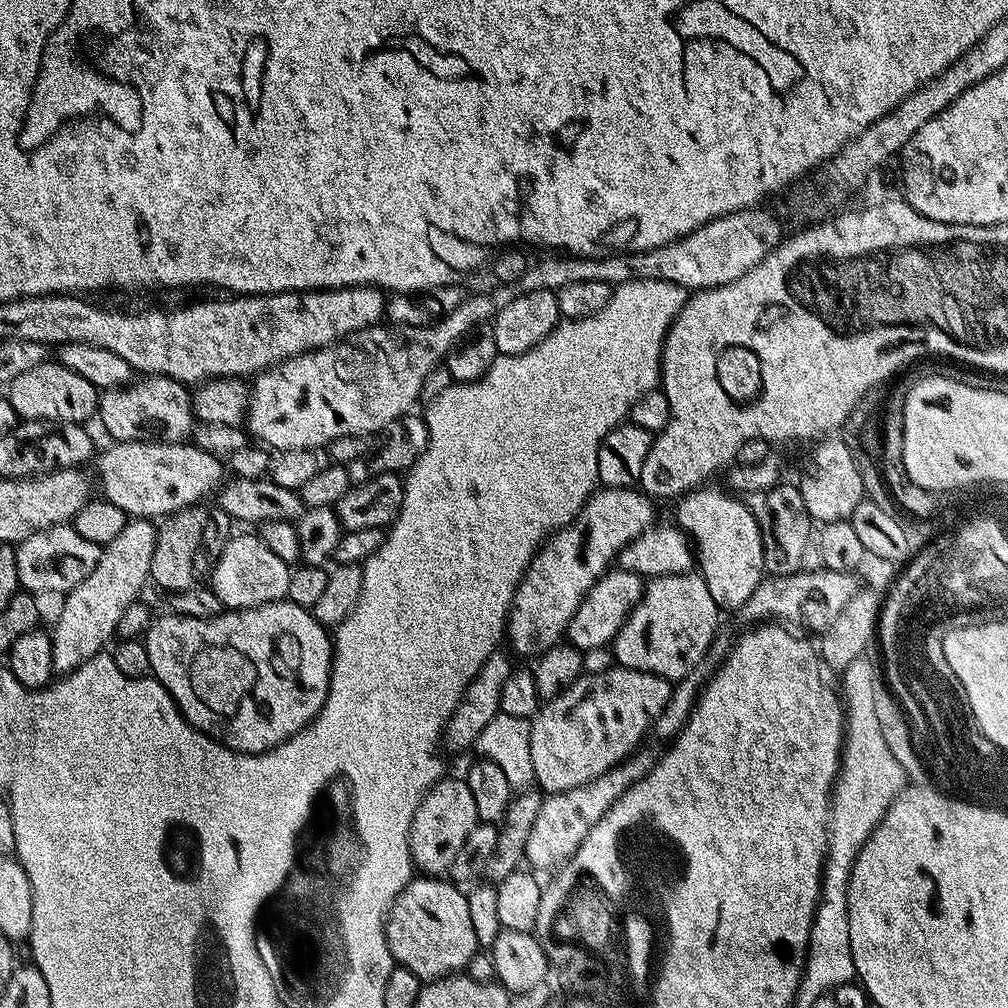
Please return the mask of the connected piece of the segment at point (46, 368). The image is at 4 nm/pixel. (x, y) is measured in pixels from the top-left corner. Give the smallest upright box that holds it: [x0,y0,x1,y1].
[6,362,98,424]

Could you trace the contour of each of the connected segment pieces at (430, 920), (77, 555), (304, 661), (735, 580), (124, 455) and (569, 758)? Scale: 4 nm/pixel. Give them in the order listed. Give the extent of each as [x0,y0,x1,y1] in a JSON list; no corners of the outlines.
[[384,878,478,982],[15,523,102,594],[142,598,334,754],[674,486,766,610],[94,440,225,518],[530,666,673,794]]

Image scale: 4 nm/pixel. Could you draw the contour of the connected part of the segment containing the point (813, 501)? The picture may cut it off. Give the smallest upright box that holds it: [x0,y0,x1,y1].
[798,438,865,524]

